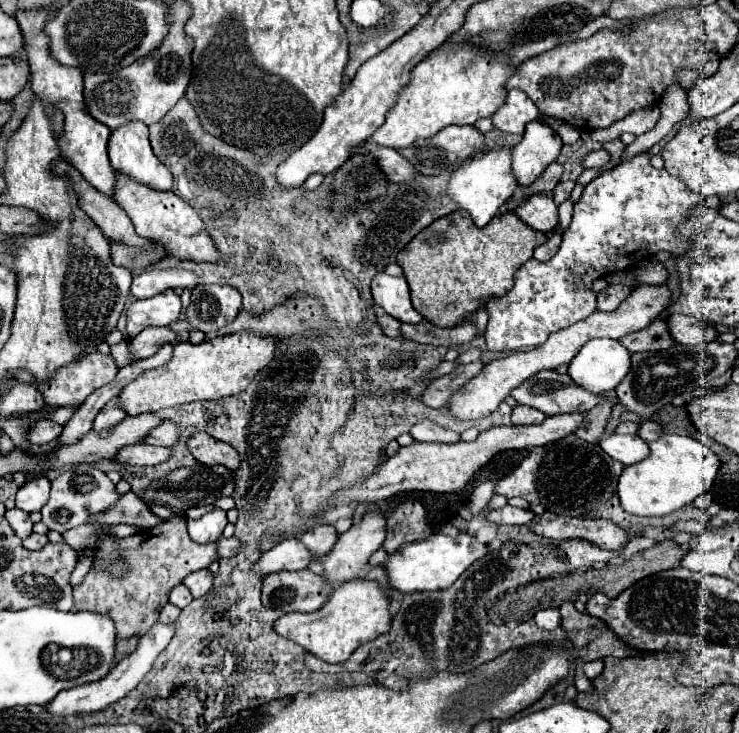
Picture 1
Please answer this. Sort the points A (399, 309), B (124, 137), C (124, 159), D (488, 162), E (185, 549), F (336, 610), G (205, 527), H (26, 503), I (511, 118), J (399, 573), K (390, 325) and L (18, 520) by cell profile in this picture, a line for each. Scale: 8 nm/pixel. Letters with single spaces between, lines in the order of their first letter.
A
B C
D
E
F
G
H
I
J
K
L

